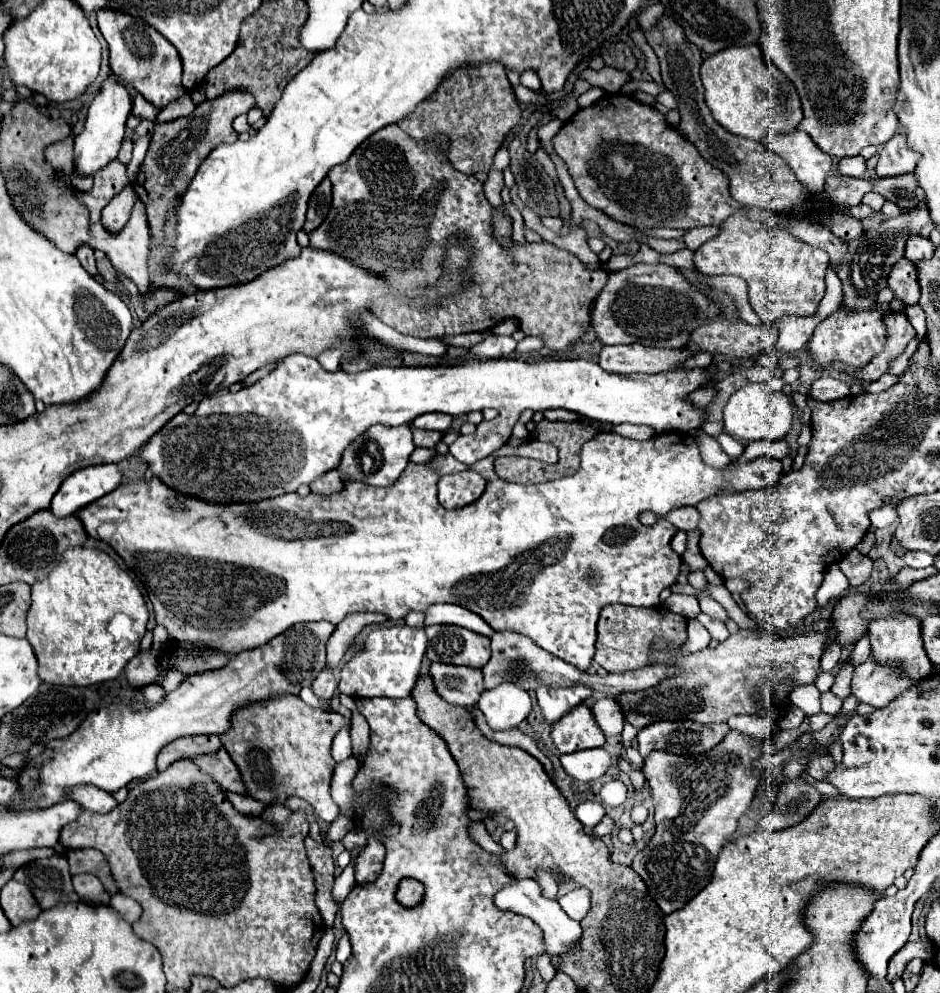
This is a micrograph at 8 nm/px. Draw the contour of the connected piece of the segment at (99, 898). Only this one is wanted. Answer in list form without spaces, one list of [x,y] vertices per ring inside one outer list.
[[[92,873],[74,875],[72,883],[74,883],[74,891],[78,893],[80,901],[92,903],[92,905],[108,905],[110,903],[110,895],[106,893],[106,889],[102,887],[102,883],[96,875],[92,875]]]

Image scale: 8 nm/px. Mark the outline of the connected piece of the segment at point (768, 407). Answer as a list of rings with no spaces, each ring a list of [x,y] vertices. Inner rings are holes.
[[[750,383],[738,389],[724,407],[724,429],[742,441],[780,441],[792,427],[792,401],[784,391],[772,391],[766,383]]]

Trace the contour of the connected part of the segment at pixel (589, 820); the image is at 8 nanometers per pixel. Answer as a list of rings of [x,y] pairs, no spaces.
[[[584,801],[578,805],[578,809],[574,811],[576,817],[580,819],[580,823],[584,825],[586,831],[592,831],[592,827],[596,827],[596,823],[600,823],[600,819],[604,817],[604,807],[602,803],[596,801]]]

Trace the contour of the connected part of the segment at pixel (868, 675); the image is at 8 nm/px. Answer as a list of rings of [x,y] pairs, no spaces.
[[[870,655],[854,669],[852,695],[856,695],[860,703],[868,703],[878,709],[914,685],[918,685],[918,679],[902,675],[902,665],[882,665],[874,655]]]

